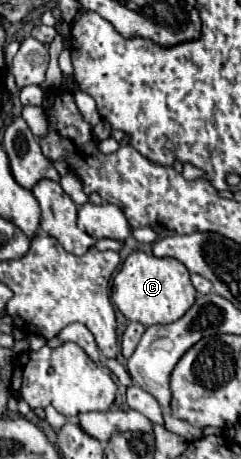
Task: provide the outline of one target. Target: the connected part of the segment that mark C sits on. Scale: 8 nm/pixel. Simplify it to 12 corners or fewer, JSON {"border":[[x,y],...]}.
{"border":[[131,253],[111,301],[129,319],[167,325],[197,291],[173,257]]}

